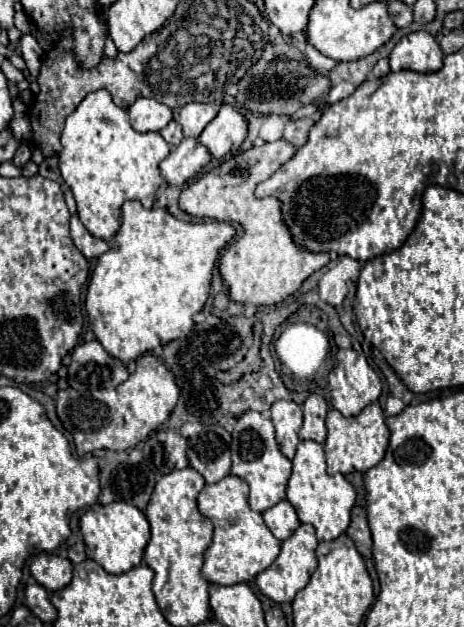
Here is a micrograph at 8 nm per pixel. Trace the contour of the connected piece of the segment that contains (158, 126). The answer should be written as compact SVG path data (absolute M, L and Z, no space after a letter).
M138 98L128 112L136 132L160 132L172 120L172 110L154 98Z

